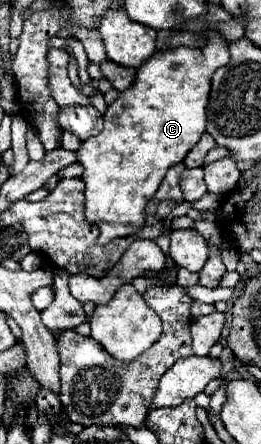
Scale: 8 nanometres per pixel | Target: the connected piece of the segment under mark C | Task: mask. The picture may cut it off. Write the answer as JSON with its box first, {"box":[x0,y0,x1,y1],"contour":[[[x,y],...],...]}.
{"box":[76,32,228,244],"contour":[[[216,32],[210,34],[204,48],[178,46],[156,52],[138,68],[134,84],[108,106],[104,130],[98,136],[84,140],[76,152],[78,164],[84,166],[84,216],[100,230],[96,244],[134,236],[144,228],[144,208],[156,194],[168,168],[180,164],[206,132],[210,80],[212,74],[228,62],[228,46]]]}

